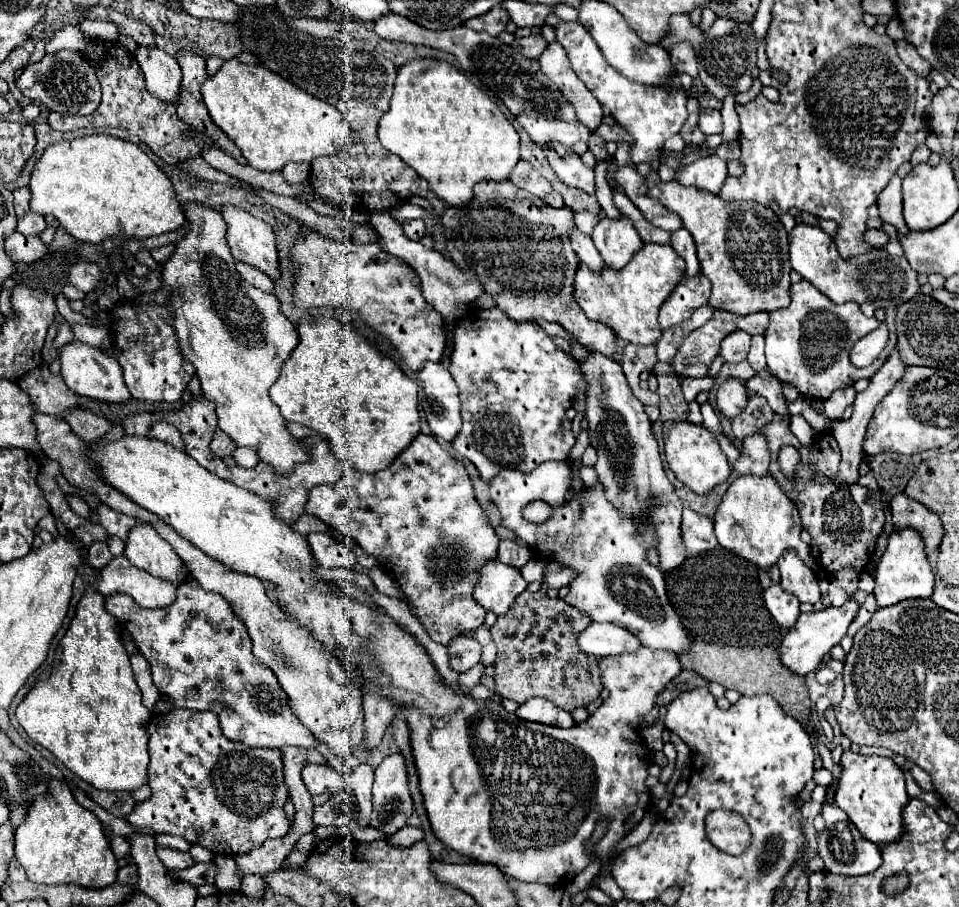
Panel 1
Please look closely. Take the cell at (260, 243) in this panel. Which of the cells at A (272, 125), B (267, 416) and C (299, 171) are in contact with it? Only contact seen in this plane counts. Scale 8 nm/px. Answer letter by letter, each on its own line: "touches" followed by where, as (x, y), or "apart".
A: apart
B: touches (226, 234)
C: apart

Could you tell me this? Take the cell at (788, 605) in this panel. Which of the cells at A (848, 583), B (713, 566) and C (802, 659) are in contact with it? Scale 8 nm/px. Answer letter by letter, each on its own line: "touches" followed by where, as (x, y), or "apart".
A: apart
B: touches (770, 612)
C: touches (794, 623)

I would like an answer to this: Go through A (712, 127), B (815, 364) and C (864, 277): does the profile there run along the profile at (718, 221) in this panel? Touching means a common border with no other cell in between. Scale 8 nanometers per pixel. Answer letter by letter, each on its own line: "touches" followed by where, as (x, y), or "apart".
A: apart
B: touches (783, 307)
C: touches (788, 252)

